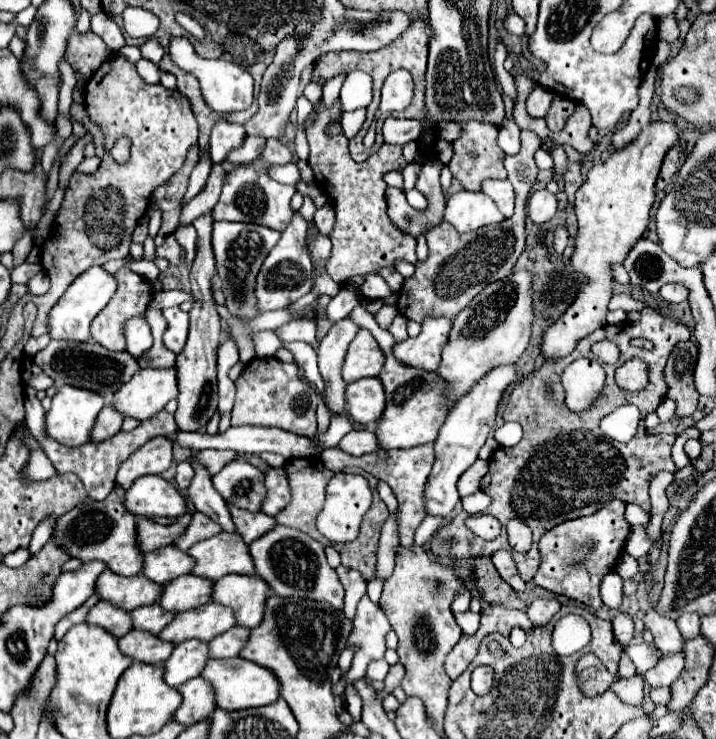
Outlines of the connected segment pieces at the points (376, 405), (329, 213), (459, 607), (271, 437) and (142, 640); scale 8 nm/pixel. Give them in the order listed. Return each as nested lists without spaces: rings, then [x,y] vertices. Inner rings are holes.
[[[358,379],[346,385],[346,407],[352,421],[372,425],[384,411],[384,389],[380,379]]]
[[[326,203],[324,207],[320,207],[320,209],[316,211],[314,223],[316,223],[316,227],[320,229],[320,233],[324,233],[324,235],[330,233],[330,229],[332,229],[332,225],[334,225],[334,209],[332,209],[330,203]]]
[[[462,589],[456,593],[454,601],[452,601],[452,611],[454,613],[462,613],[462,611],[468,611],[468,605],[470,605],[470,597],[472,593],[468,589]]]
[[[230,427],[228,431],[216,433],[216,435],[178,431],[170,439],[176,441],[180,447],[190,449],[190,451],[200,451],[200,449],[232,449],[236,453],[262,453],[262,451],[272,451],[272,453],[284,455],[286,459],[314,457],[314,453],[316,453],[316,443],[312,439],[300,437],[300,435],[292,435],[292,433],[282,431],[282,429],[270,429],[270,427]]]
[[[132,629],[130,633],[118,639],[118,649],[126,653],[126,657],[132,657],[134,661],[156,667],[156,665],[162,665],[170,657],[174,643],[160,641],[156,635],[146,631]]]

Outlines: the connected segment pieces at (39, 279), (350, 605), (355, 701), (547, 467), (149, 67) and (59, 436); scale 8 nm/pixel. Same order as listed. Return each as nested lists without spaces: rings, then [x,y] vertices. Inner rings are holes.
[[[40,271],[28,281],[28,291],[34,295],[44,295],[50,289],[50,277],[46,271]]]
[[[340,565],[336,569],[344,589],[346,589],[346,597],[344,597],[344,613],[346,617],[354,619],[356,615],[356,605],[360,601],[360,597],[366,593],[366,579],[362,577],[362,573],[354,571],[354,569],[348,569],[344,565]]]
[[[353,682],[346,685],[344,695],[348,703],[347,711],[354,715],[355,723],[359,722],[361,720],[362,700]]]
[[[646,309],[641,312],[640,321],[636,325],[632,323],[620,323],[620,325],[606,325],[598,331],[594,331],[590,337],[582,339],[578,347],[564,359],[556,363],[546,363],[542,369],[534,369],[528,375],[524,375],[522,381],[516,383],[512,393],[508,395],[506,407],[502,411],[504,421],[518,421],[524,429],[524,437],[514,447],[498,447],[492,459],[488,461],[488,473],[482,479],[480,489],[490,495],[492,503],[484,511],[486,515],[498,517],[502,527],[510,519],[522,519],[526,525],[534,531],[534,545],[526,555],[514,553],[518,561],[518,571],[524,581],[532,581],[534,573],[538,571],[538,551],[536,541],[552,527],[564,523],[566,519],[574,519],[580,515],[594,513],[608,505],[612,499],[620,499],[624,503],[636,503],[644,511],[650,511],[650,497],[648,497],[648,485],[656,477],[658,471],[672,471],[676,473],[676,465],[670,457],[670,447],[674,445],[676,435],[648,435],[644,425],[638,425],[636,435],[628,443],[616,443],[608,439],[600,431],[600,421],[604,415],[612,413],[620,405],[632,403],[640,409],[642,417],[656,411],[660,401],[666,395],[666,381],[662,377],[662,369],[666,365],[666,359],[672,351],[672,347],[678,341],[686,341],[690,337],[690,329],[682,323],[672,321],[670,317],[660,315],[656,309]],[[649,334],[657,334],[659,339],[652,351],[644,351],[638,347],[630,347],[632,337],[648,337]],[[602,339],[610,339],[620,347],[620,361],[614,365],[604,365],[606,369],[606,393],[600,395],[596,405],[588,411],[574,413],[564,405],[564,389],[560,383],[560,375],[566,365],[576,361],[578,357],[594,359],[590,345]],[[630,357],[642,357],[650,365],[650,383],[644,391],[630,393],[620,391],[620,387],[614,381],[614,371],[618,365],[628,361]]]
[[[148,59],[138,61],[138,73],[146,83],[156,83],[156,65]]]
[[[64,385],[58,389],[58,393],[52,397],[52,407],[46,411],[46,435],[66,447],[80,447],[90,441],[90,431],[94,427],[94,421],[104,405],[104,397],[98,393],[78,389]]]

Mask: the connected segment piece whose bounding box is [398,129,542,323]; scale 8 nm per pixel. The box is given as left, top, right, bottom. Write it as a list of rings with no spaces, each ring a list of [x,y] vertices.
[[[522,131],[522,149],[518,155],[508,155],[504,167],[508,171],[508,181],[516,191],[516,209],[510,219],[504,219],[498,225],[486,225],[472,233],[458,233],[450,223],[442,221],[432,227],[426,235],[430,255],[426,261],[416,263],[416,273],[412,279],[406,279],[400,289],[398,311],[412,321],[422,323],[426,317],[456,317],[486,285],[504,279],[512,273],[518,255],[524,251],[524,205],[530,195],[532,185],[536,183],[538,167],[534,163],[534,153],[540,147],[542,139],[530,131]]]

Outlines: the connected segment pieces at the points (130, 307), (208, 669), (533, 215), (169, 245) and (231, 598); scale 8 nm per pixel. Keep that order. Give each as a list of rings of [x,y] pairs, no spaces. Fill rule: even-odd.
[[[122,267],[120,271],[114,273],[114,279],[118,281],[118,289],[114,293],[114,297],[108,301],[106,309],[102,309],[102,313],[98,313],[98,317],[92,321],[92,329],[90,335],[96,343],[100,343],[102,347],[110,349],[110,351],[126,351],[126,337],[124,337],[124,321],[128,321],[130,317],[136,315],[144,315],[148,303],[152,301],[152,285],[148,279],[140,277],[138,273]]]
[[[242,657],[210,659],[200,677],[204,677],[212,685],[218,709],[240,711],[240,709],[248,709],[248,707],[260,707],[260,705],[274,703],[280,697],[278,679],[274,677],[274,673],[252,661],[246,661]]]
[[[542,189],[542,191],[534,191],[528,199],[528,215],[534,223],[546,223],[554,217],[558,209],[558,199],[554,193]]]
[[[174,235],[166,237],[164,245],[156,247],[156,255],[162,257],[162,259],[166,259],[170,267],[176,267],[176,265],[184,259],[184,251],[182,251],[182,247],[178,245],[178,241],[174,239]]]
[[[226,575],[214,581],[212,599],[224,607],[230,607],[236,617],[236,625],[254,629],[262,621],[264,603],[270,595],[270,587],[260,577],[252,575]]]

